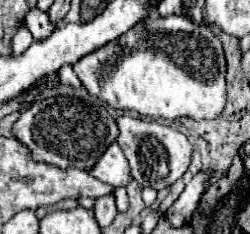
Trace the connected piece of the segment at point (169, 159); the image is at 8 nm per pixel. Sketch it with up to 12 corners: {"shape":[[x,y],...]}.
{"shape":[[116,120],[130,176],[170,188],[190,166],[188,138],[160,122]]}

